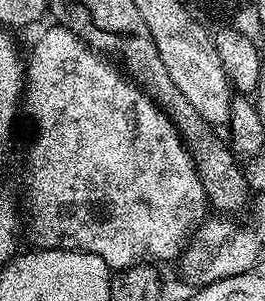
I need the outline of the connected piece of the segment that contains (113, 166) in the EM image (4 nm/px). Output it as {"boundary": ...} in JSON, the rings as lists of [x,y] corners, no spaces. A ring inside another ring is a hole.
{"boundary":[[[51,25],[40,35],[40,40],[32,47],[32,56],[26,59],[26,78],[24,81],[23,102],[32,106],[32,115],[36,118],[36,144],[28,151],[28,168],[24,171],[24,203],[28,206],[28,239],[33,248],[45,251],[85,251],[94,253],[113,271],[133,267],[144,260],[175,260],[185,248],[193,231],[205,221],[210,211],[208,194],[204,192],[204,182],[196,171],[192,153],[180,137],[175,123],[165,111],[156,106],[154,100],[111,58],[101,52],[93,51],[83,43],[70,29]]]}

